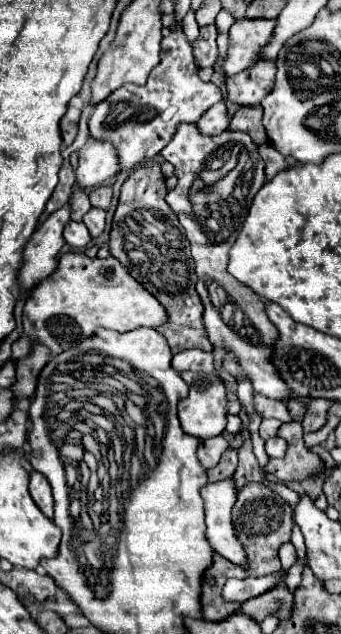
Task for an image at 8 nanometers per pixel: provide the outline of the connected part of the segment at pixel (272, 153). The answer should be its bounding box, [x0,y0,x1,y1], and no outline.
[259,143,289,179]

